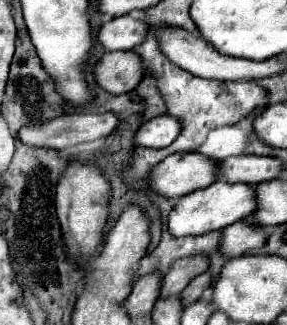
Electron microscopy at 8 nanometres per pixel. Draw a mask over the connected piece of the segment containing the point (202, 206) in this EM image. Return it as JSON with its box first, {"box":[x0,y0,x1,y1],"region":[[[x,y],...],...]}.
{"box":[167,180,255,238],"region":[[[217,180],[207,188],[195,190],[179,198],[179,202],[169,212],[169,218],[167,218],[169,234],[175,238],[201,236],[213,230],[223,230],[225,226],[243,220],[243,216],[247,216],[247,212],[255,208],[255,204],[251,204],[251,188],[253,188],[251,184],[223,184],[223,180]]]}

